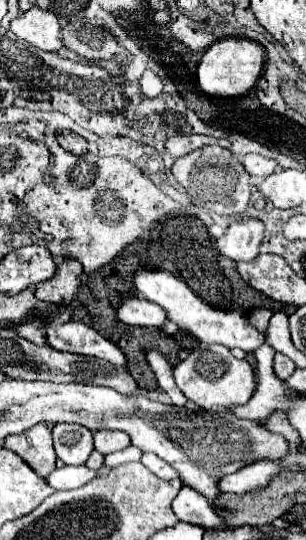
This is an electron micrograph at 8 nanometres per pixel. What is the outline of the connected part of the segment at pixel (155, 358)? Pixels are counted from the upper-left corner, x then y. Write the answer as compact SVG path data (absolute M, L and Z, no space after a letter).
M150 348L150 350L146 352L146 360L148 360L150 368L152 368L154 374L156 374L158 386L172 398L172 404L174 404L174 406L184 406L188 400L184 398L184 394L180 392L180 388L178 388L176 382L174 382L174 374L172 374L172 366L170 366L168 358L166 358L162 352L158 352L156 348Z

